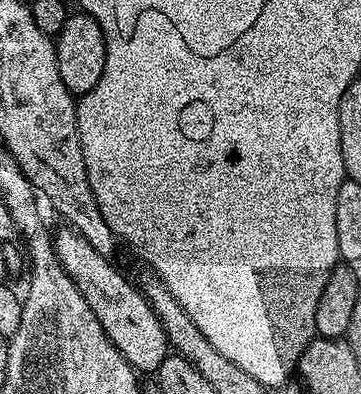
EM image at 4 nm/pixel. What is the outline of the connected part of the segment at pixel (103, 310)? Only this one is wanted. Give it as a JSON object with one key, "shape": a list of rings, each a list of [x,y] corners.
{"shape":[[[62,225],[59,231],[53,232],[53,236],[54,252],[60,261],[60,265],[66,270],[68,277],[72,277],[72,281],[76,285],[76,289],[80,289],[84,301],[88,301],[88,309],[92,309],[92,313],[96,313],[96,321],[100,321],[104,333],[110,338],[110,344],[126,358],[135,372],[157,372],[158,366],[166,360],[167,355],[171,354],[172,348],[168,337],[165,335],[164,325],[161,324],[160,317],[153,312],[152,305],[141,290],[133,282],[130,284],[113,267],[115,264],[111,260],[100,257],[100,253],[96,253],[96,249],[92,249],[92,245],[88,245],[86,238],[73,227]]]}

